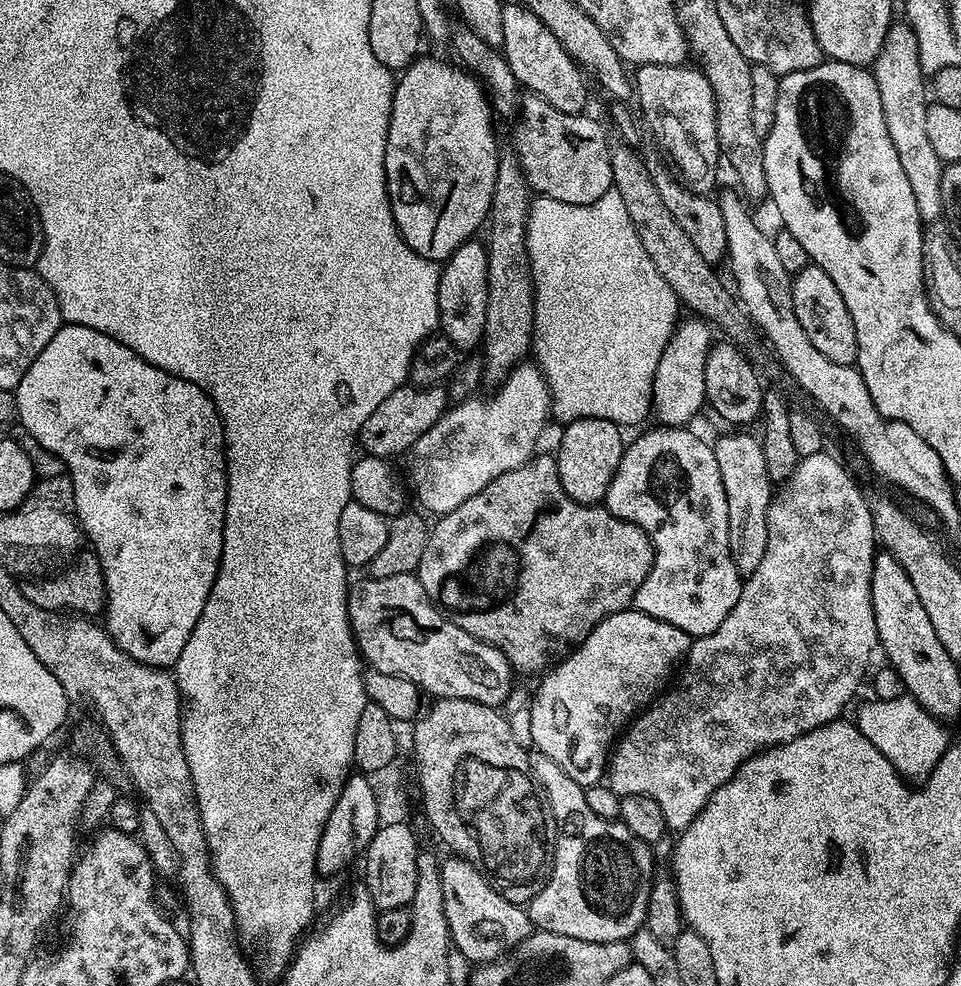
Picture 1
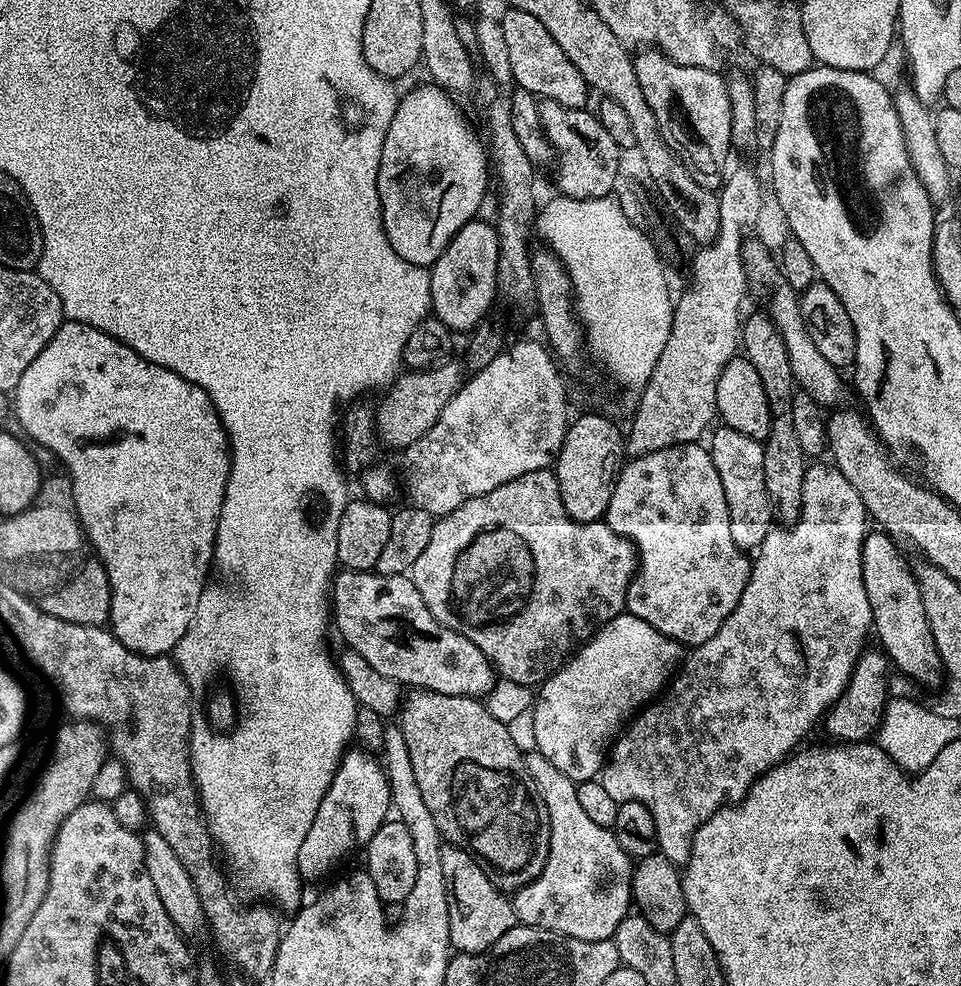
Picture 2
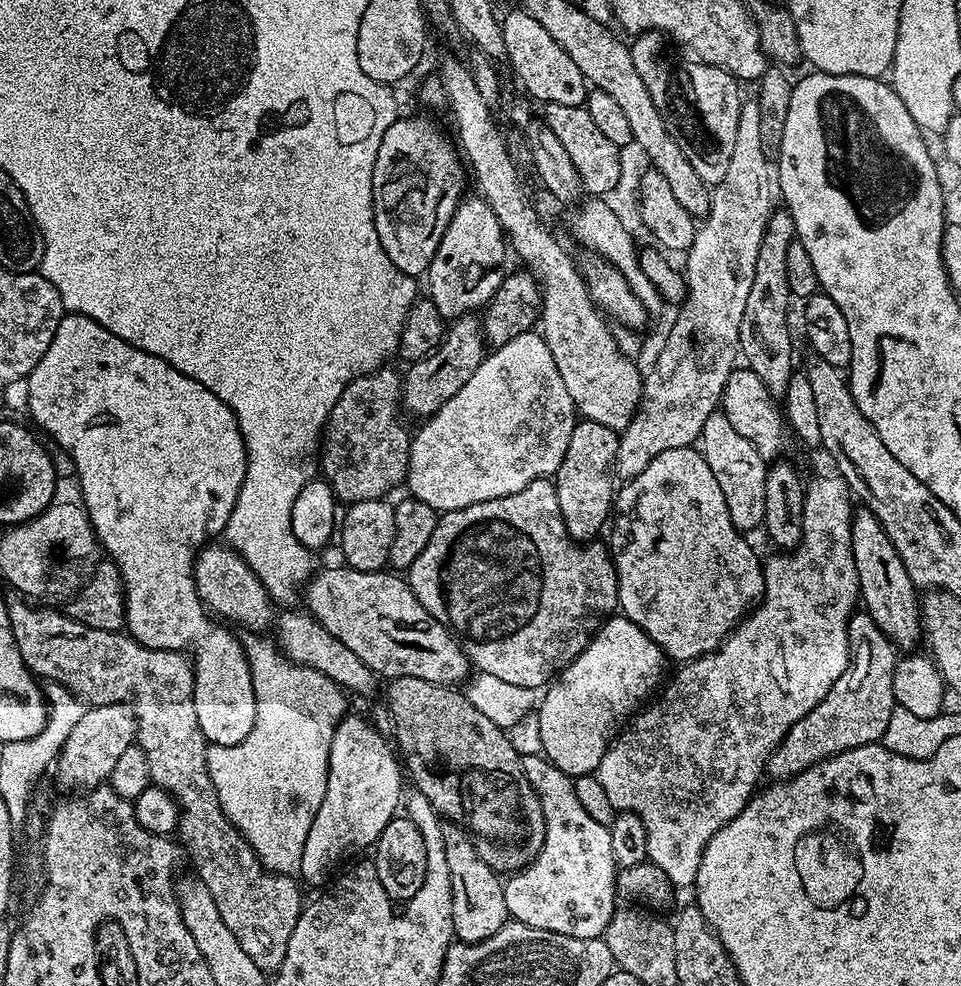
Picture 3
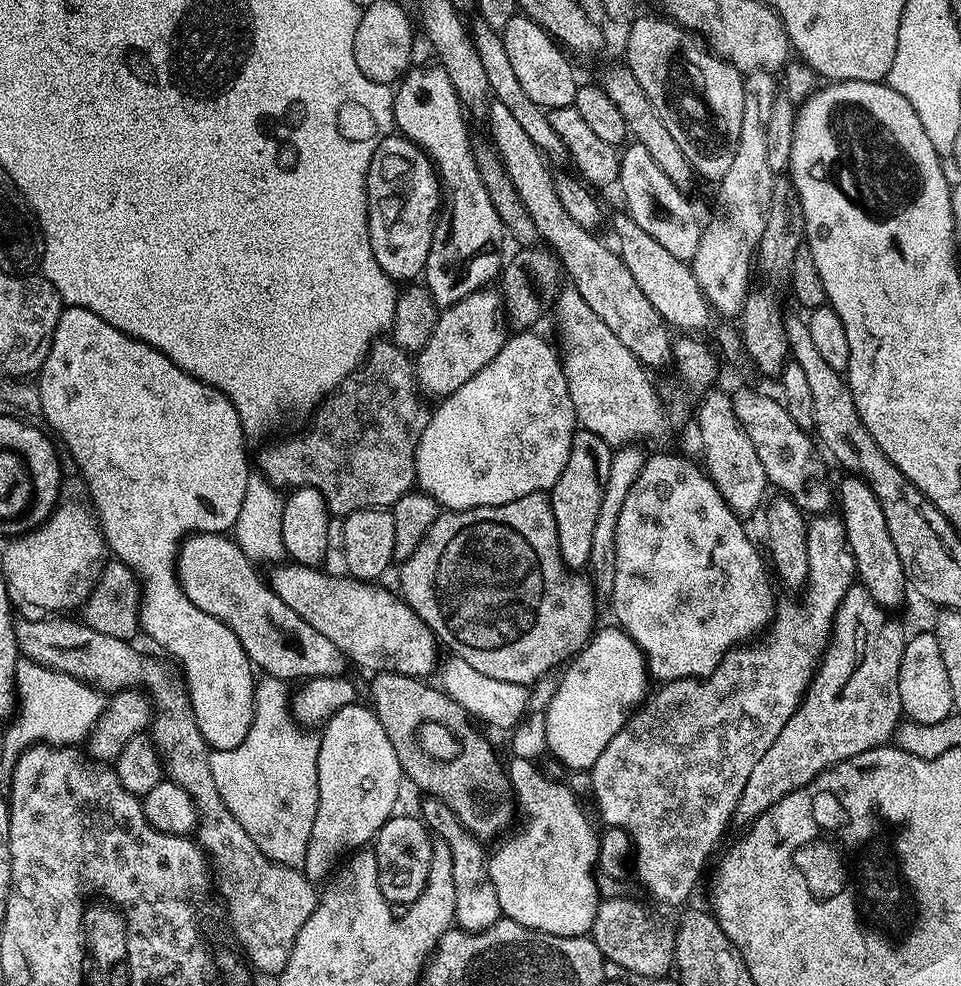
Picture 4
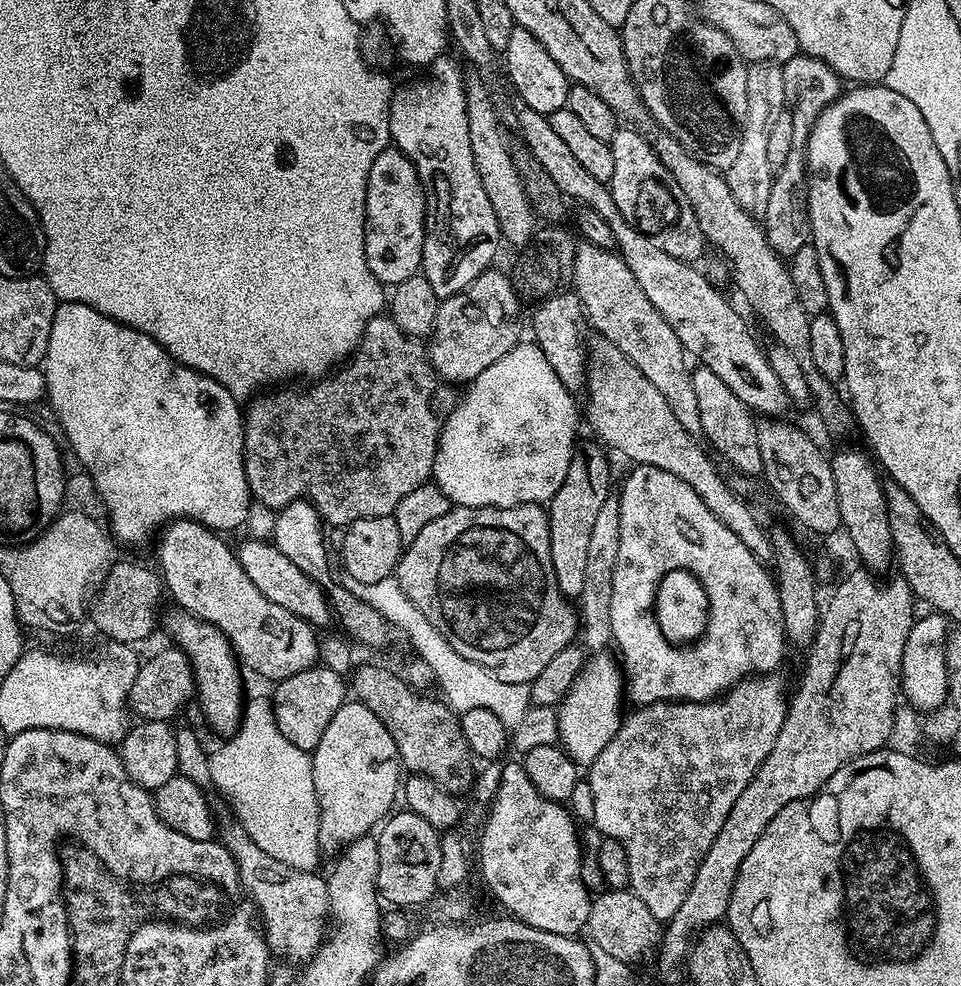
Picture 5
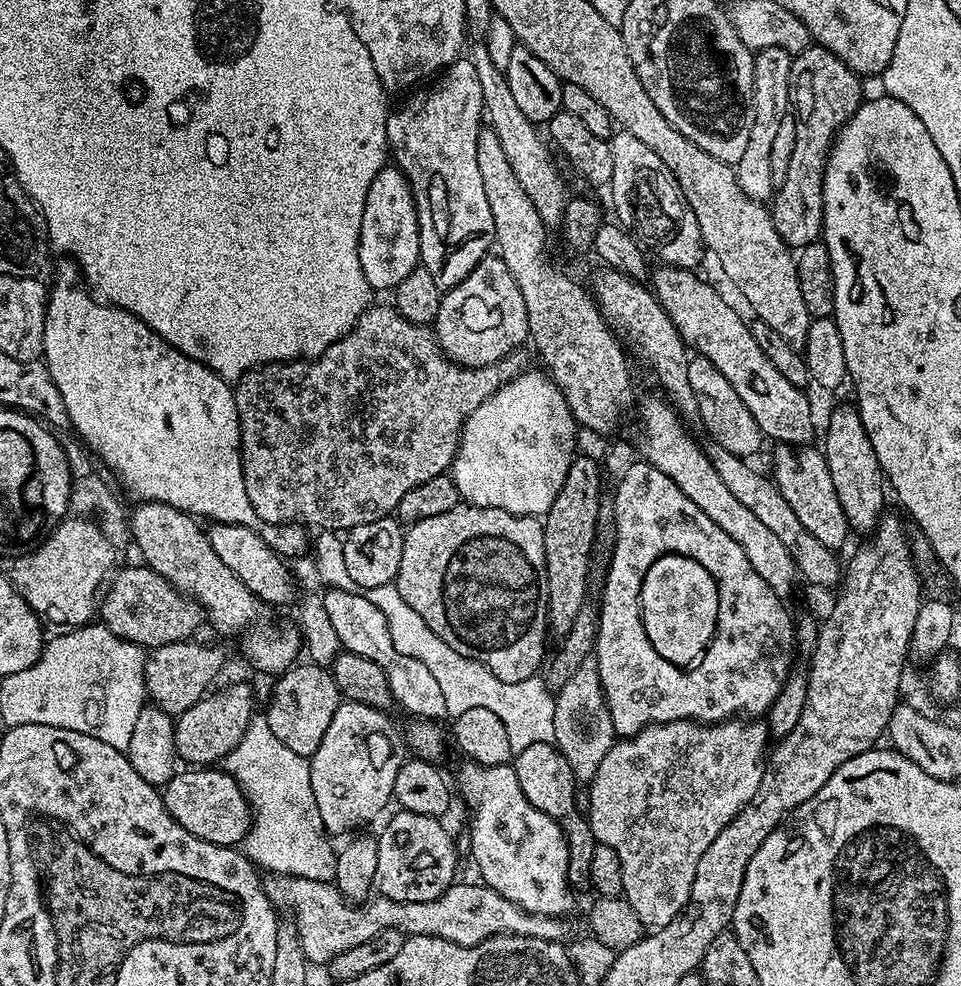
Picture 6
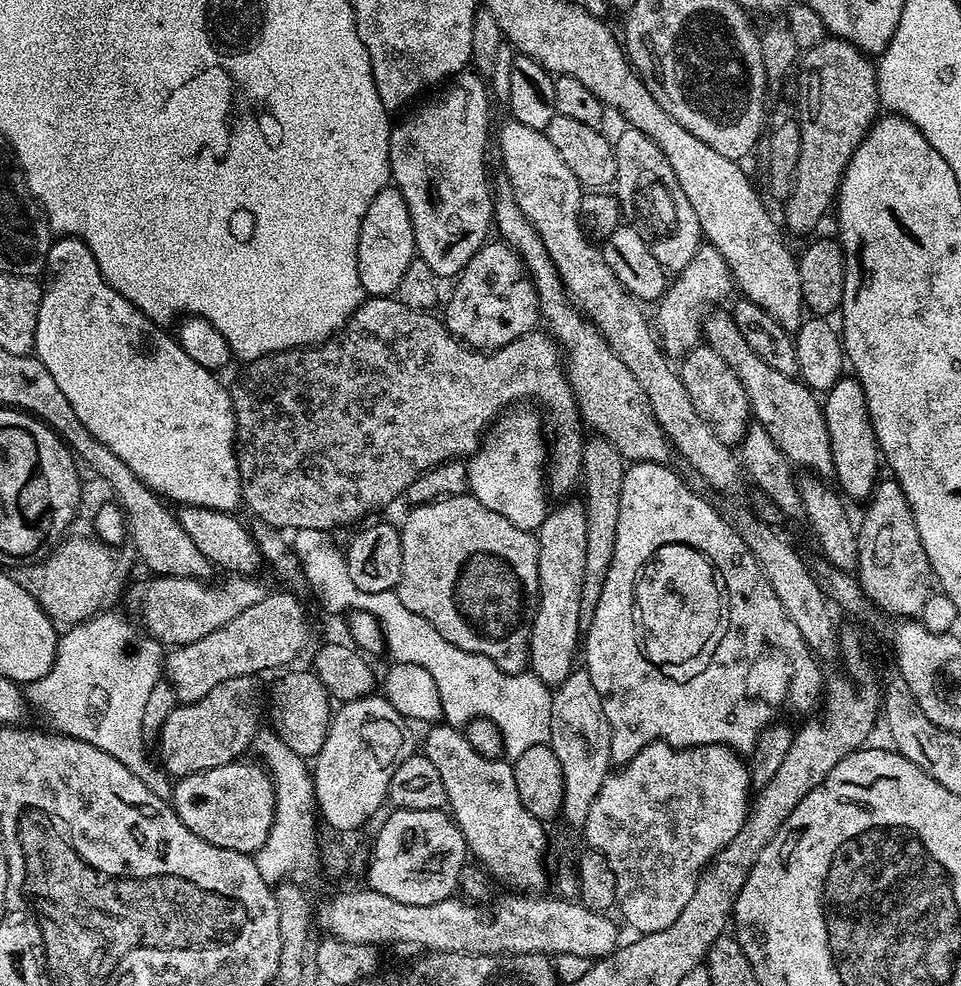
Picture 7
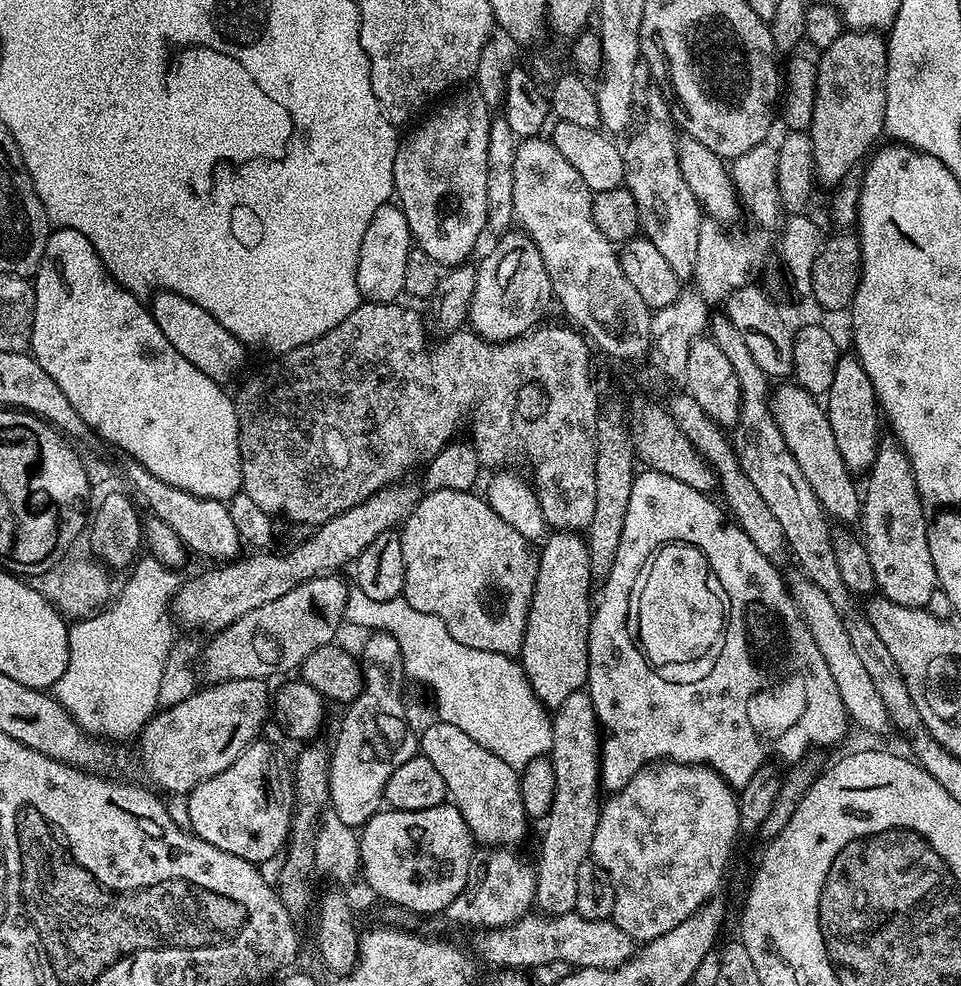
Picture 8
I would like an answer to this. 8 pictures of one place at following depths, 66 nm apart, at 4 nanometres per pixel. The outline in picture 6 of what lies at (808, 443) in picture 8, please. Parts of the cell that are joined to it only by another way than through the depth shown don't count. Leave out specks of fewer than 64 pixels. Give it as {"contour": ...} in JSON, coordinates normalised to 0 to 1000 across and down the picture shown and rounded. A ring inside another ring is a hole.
{"contour":[[[687,272],[676,280],[676,291],[683,300],[683,305],[690,310],[697,327],[706,335],[706,339],[711,343],[713,350],[723,360],[734,361],[751,379],[755,382],[755,387],[764,391],[768,399],[768,404],[776,408],[776,416],[785,420],[785,428],[789,428],[792,443],[803,445],[803,448],[813,450],[823,450],[825,452],[837,452],[842,449],[845,442],[845,410],[841,407],[840,397],[837,394],[826,391],[810,379],[810,374],[797,359],[793,359],[793,351],[785,347],[785,339],[779,326],[773,325],[739,289],[733,284],[727,284],[720,276],[715,276],[712,272]]]}

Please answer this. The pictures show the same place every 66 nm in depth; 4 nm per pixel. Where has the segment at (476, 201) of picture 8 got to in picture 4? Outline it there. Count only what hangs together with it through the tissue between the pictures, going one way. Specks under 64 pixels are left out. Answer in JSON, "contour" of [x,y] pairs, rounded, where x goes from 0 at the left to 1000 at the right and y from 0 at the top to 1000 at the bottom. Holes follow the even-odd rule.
{"contour":[[[457,63],[448,64],[441,65],[438,69],[429,67],[417,77],[410,89],[408,120],[411,133],[435,147],[450,163],[458,181],[459,192],[464,196],[447,245],[447,258],[439,277],[440,287],[447,294],[452,306],[459,313],[464,313],[481,306],[481,302],[493,298],[498,292],[509,291],[521,279],[520,242],[527,239],[527,232],[520,224],[518,213],[514,213],[510,205],[510,197],[502,185],[499,171],[495,169],[496,155],[491,154],[491,142],[487,139],[488,123],[472,91],[472,83],[468,83],[468,75],[464,75]]]}

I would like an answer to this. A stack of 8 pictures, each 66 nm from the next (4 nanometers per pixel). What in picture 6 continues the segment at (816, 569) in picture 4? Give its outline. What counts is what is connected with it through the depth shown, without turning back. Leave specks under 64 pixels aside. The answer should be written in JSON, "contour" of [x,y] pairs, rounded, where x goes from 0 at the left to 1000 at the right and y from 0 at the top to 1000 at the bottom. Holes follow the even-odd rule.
{"contour":[[[770,728],[748,732],[698,730],[692,734],[675,734],[673,738],[668,738],[663,746],[642,749],[634,764],[623,774],[622,781],[614,792],[616,800],[612,803],[610,829],[620,848],[620,854],[635,858],[635,862],[639,862],[639,866],[643,866],[643,870],[647,874],[648,912],[652,913],[656,919],[660,919],[660,925],[664,927],[671,942],[682,943],[693,939],[716,917],[718,899],[722,899],[722,882],[726,882],[726,870],[730,870],[730,866],[735,866],[739,854],[743,854],[743,850],[747,850],[747,846],[751,846],[753,839],[777,817],[780,809],[785,809],[785,801],[789,801],[789,793],[793,793],[797,760],[800,755],[799,735],[795,732],[775,732]]]}

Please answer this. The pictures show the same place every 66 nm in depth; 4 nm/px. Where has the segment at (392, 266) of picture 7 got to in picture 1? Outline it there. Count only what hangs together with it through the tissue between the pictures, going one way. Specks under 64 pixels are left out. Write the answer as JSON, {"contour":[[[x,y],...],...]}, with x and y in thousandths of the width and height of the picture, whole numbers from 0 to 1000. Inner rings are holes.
{"contour":[[[438,56],[430,61],[425,68],[415,74],[408,91],[408,115],[404,125],[404,135],[402,136],[402,160],[400,161],[400,171],[402,172],[402,185],[404,186],[404,203],[408,206],[408,216],[410,225],[416,234],[416,240],[439,262],[461,266],[477,254],[487,243],[496,238],[495,234],[505,230],[512,213],[512,202],[514,201],[514,185],[518,181],[518,164],[522,157],[522,151],[516,147],[516,134],[512,131],[514,115],[510,109],[509,99],[498,81],[482,68],[473,64],[465,65],[462,61],[453,61],[450,57]]]}

